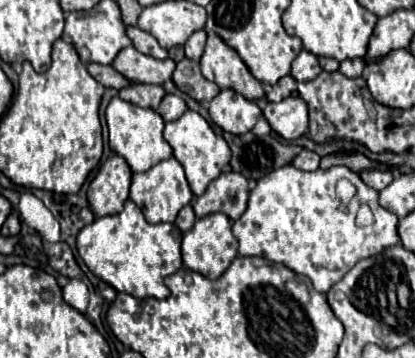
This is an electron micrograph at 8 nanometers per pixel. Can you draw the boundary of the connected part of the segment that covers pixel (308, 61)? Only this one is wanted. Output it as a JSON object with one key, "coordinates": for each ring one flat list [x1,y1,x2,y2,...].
{"coordinates":[[302,50,296,56,296,60,292,62,290,76,298,82,308,82,308,80,314,80,320,72,322,72,322,68,318,64,318,58,314,54,310,54,308,50]]}

